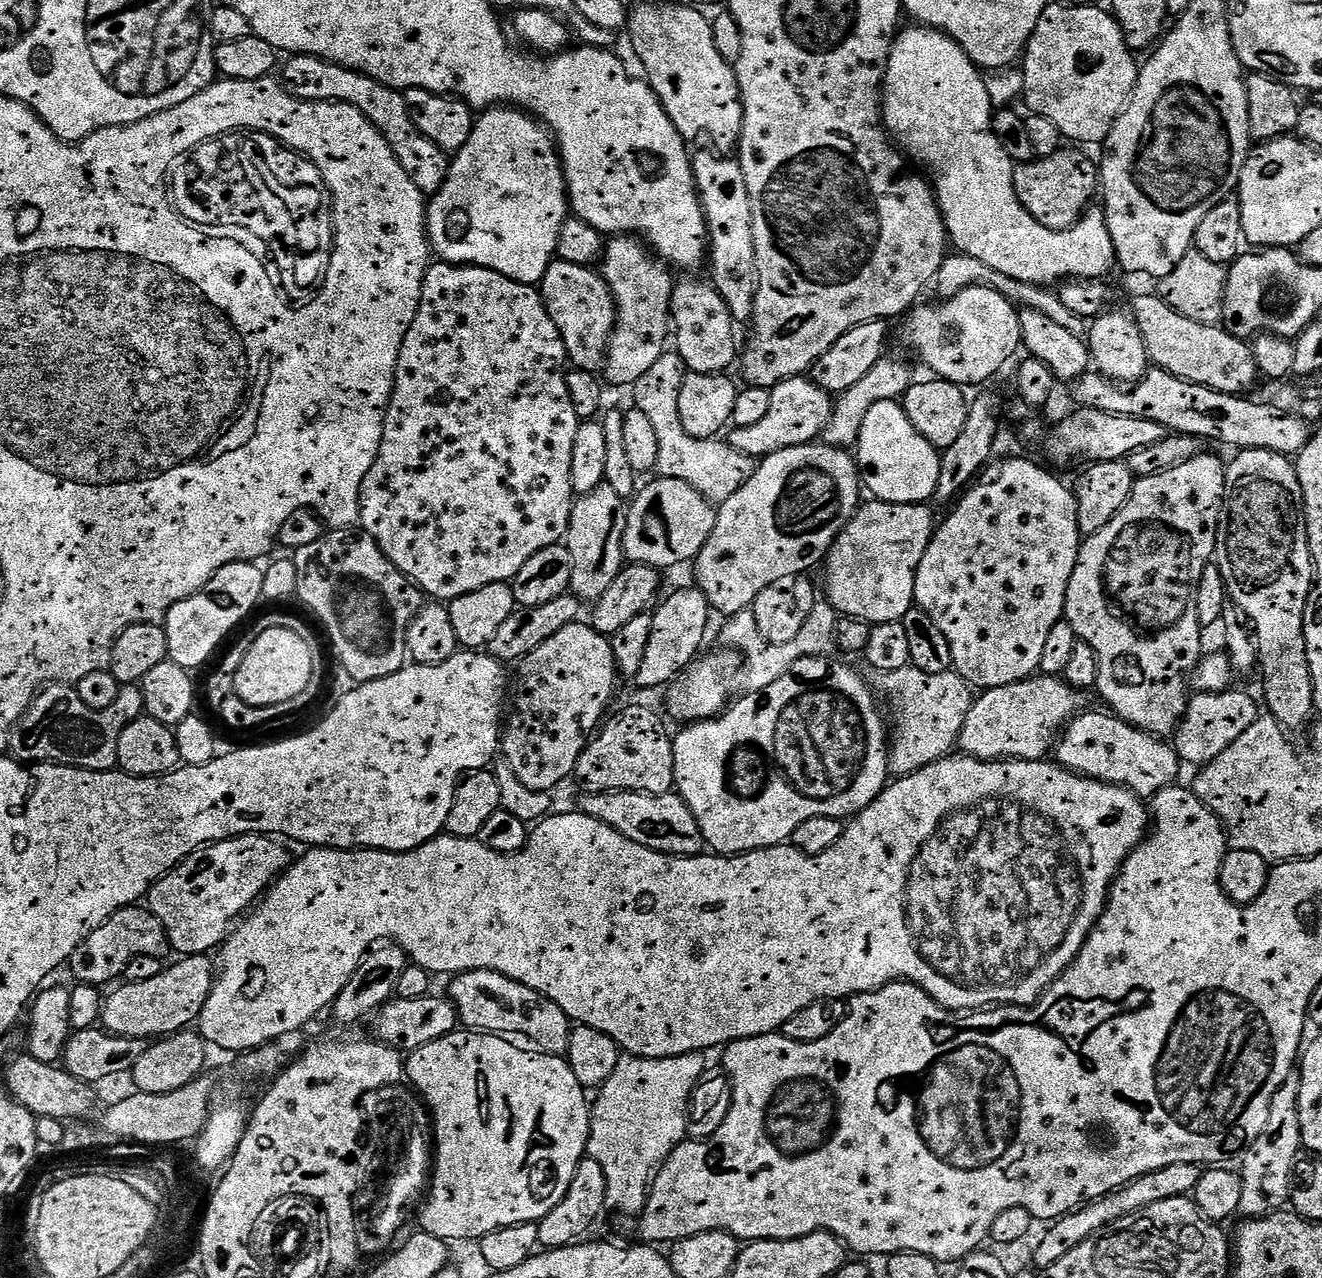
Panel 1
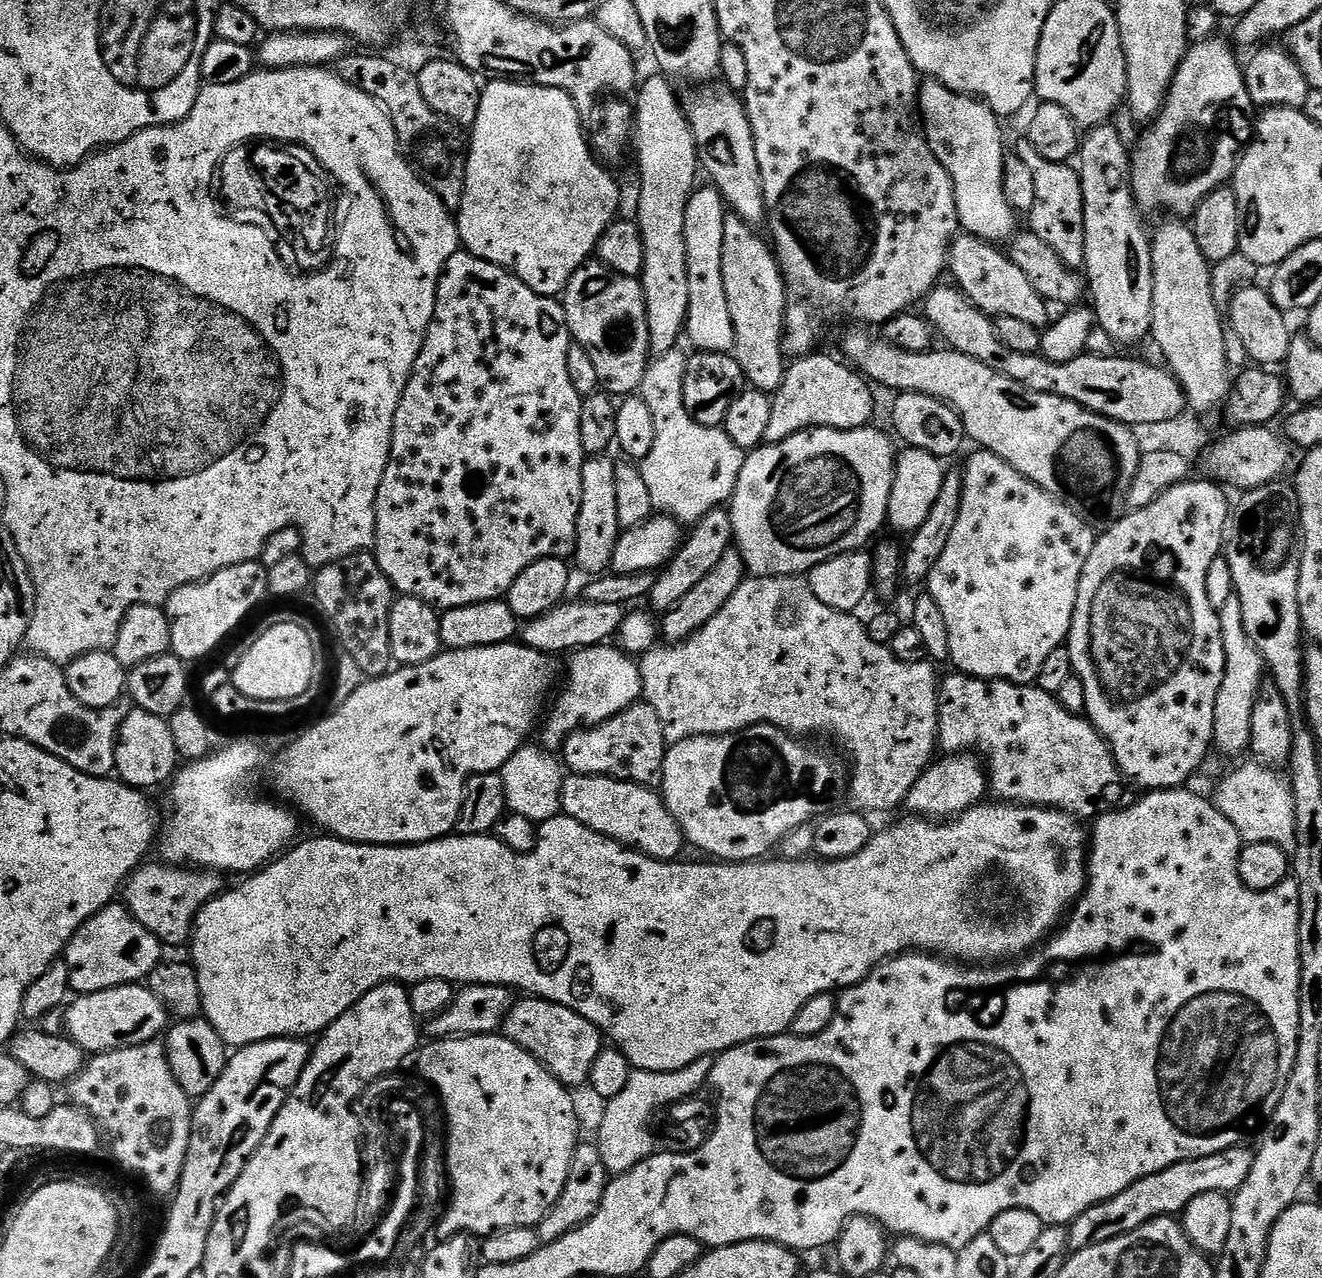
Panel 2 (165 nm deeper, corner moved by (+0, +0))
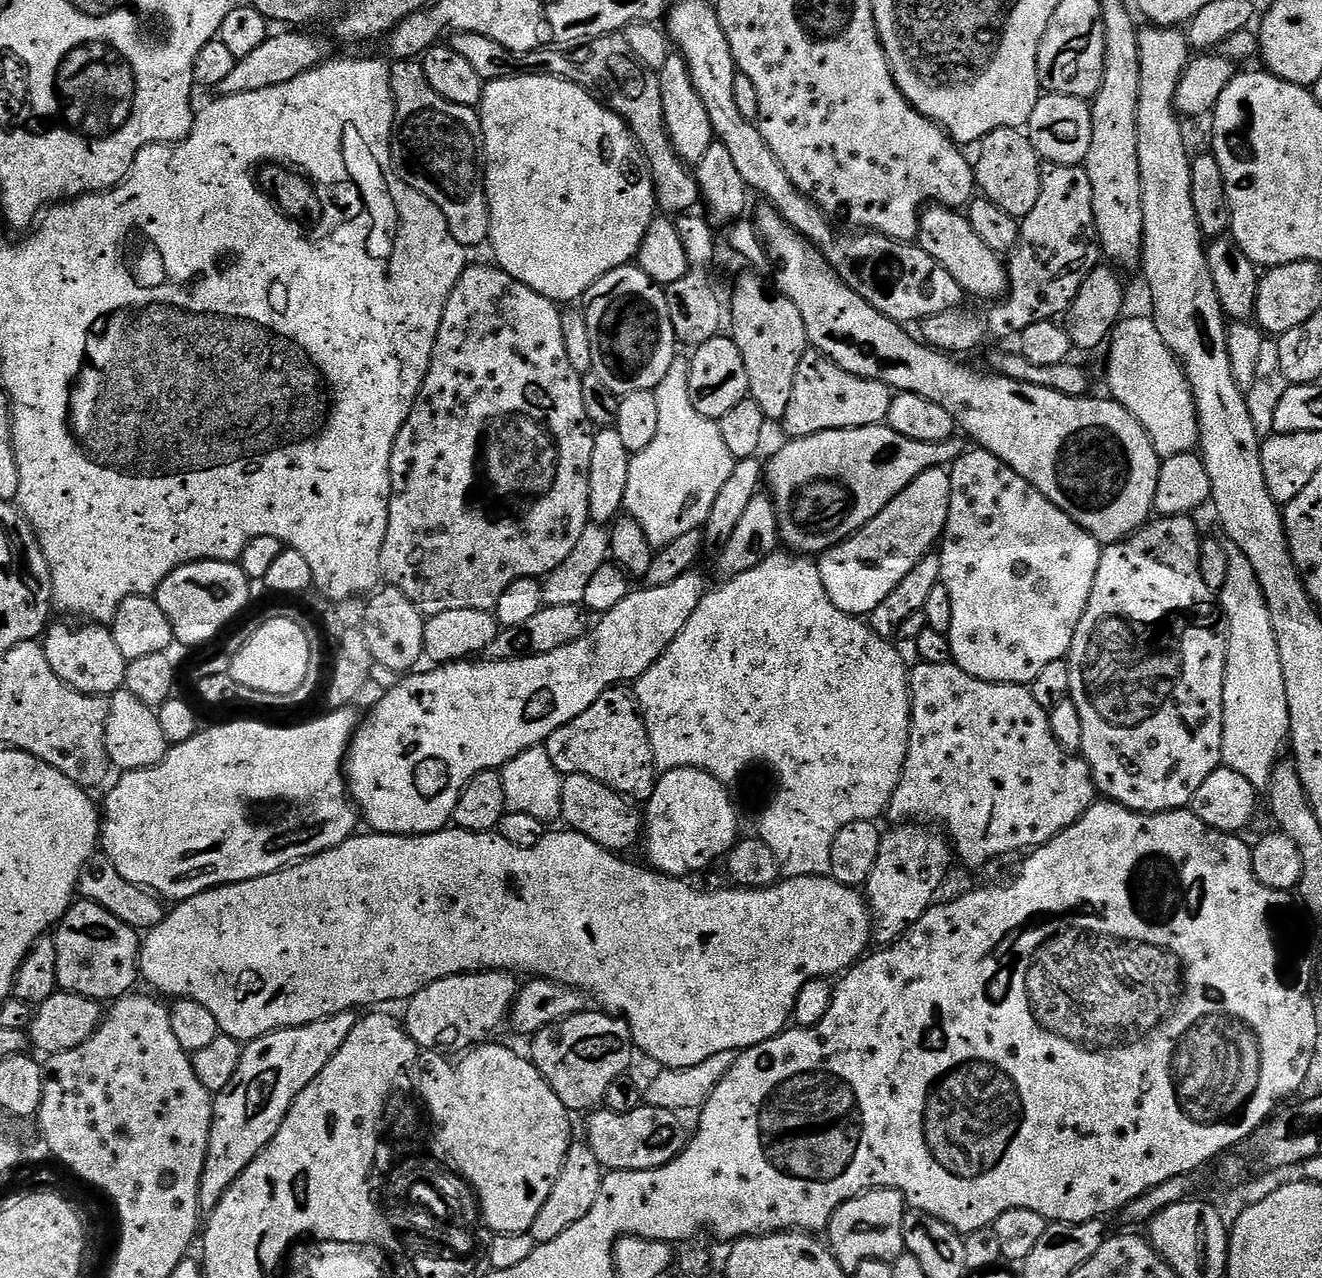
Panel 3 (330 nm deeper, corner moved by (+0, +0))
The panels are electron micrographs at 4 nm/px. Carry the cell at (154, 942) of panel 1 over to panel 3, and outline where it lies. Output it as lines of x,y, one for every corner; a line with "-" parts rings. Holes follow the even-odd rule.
77,899
56,925
54,935
58,950
58,982
63,991
76,992
91,1000
115,1002
135,989
132,987
136,980
138,984
142,936
137,929
114,918
110,910
102,910
102,906
89,900

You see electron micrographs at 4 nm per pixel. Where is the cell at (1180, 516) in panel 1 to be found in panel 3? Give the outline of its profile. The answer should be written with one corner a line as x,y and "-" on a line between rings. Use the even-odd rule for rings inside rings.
1191,515
1186,516
1162,516
1153,519
1151,522
1139,528
1133,536
1127,536
1119,544
1109,544
1100,553
1098,562
1098,574
1094,574
1094,590
1090,590
1090,602
1086,602
1086,610
1082,614
1082,622
1078,622
1078,630
1074,630
1074,642
1070,646
1067,654
1068,665
1070,666
1070,698
1074,706
1078,706
1078,718
1082,718
1082,746
1080,752
1082,759
1088,763
1088,769
1092,772
1092,781
1096,783
1097,793
1101,797
1107,798
1111,803
1121,804
1124,808
1129,808
1135,812
1175,812
1184,810
1191,805
1194,794
1206,778
1215,768
1221,767
1220,751
1222,750
1222,686
1224,685
1224,671
1226,670
1226,646
1228,645
1228,634
1226,625
1222,619
1222,613
1214,599
1214,593
1206,590
1206,582
1202,582
1202,574
1198,570
1198,558
1200,557
1201,533
1196,533
1196,524

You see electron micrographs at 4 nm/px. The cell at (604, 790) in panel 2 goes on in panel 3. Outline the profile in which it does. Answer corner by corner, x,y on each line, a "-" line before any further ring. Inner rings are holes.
582,774
564,776
563,782
560,815
571,831
586,834
586,838
598,842
598,846
617,854
627,853
627,848
641,843
642,812
629,797
621,796
610,786

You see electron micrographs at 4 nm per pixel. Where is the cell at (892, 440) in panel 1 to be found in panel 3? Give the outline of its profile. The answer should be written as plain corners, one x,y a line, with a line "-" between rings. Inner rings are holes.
931,468
926,474
918,474
866,527
819,557
822,586
830,602
846,614
867,618
890,595
890,590
937,547
949,510
949,473
944,468

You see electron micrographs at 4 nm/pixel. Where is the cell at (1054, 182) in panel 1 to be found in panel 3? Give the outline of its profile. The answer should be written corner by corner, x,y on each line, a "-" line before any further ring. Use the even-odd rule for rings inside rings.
999,128
980,141
978,151
980,157
975,157
974,167
979,195
1006,214
1028,216
1038,206
1042,161
1027,134
1019,128

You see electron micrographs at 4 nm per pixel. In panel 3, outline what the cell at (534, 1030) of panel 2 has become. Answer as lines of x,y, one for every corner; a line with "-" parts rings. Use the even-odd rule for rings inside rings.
585,1010
562,1022
554,1022
530,1040
532,1063
548,1079
554,1094
558,1094
564,1107
572,1114
587,1113
603,1105
610,1082
627,1073
634,1049
632,1035
623,1018
603,1010
595,1011

